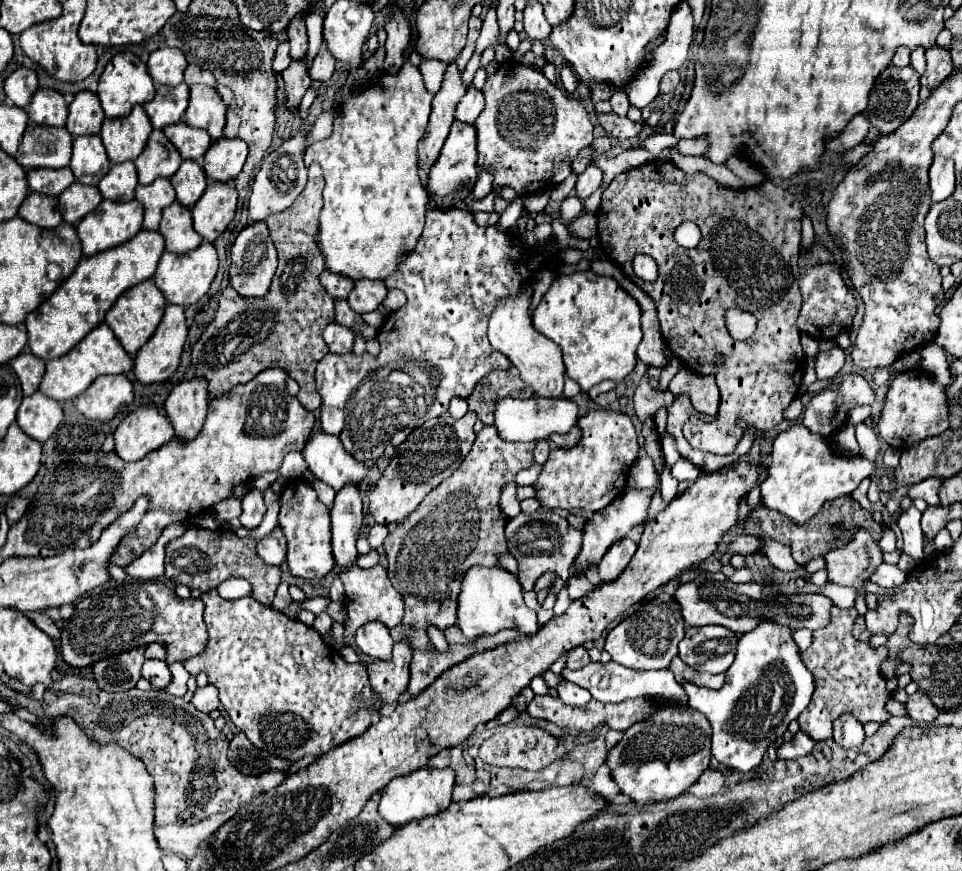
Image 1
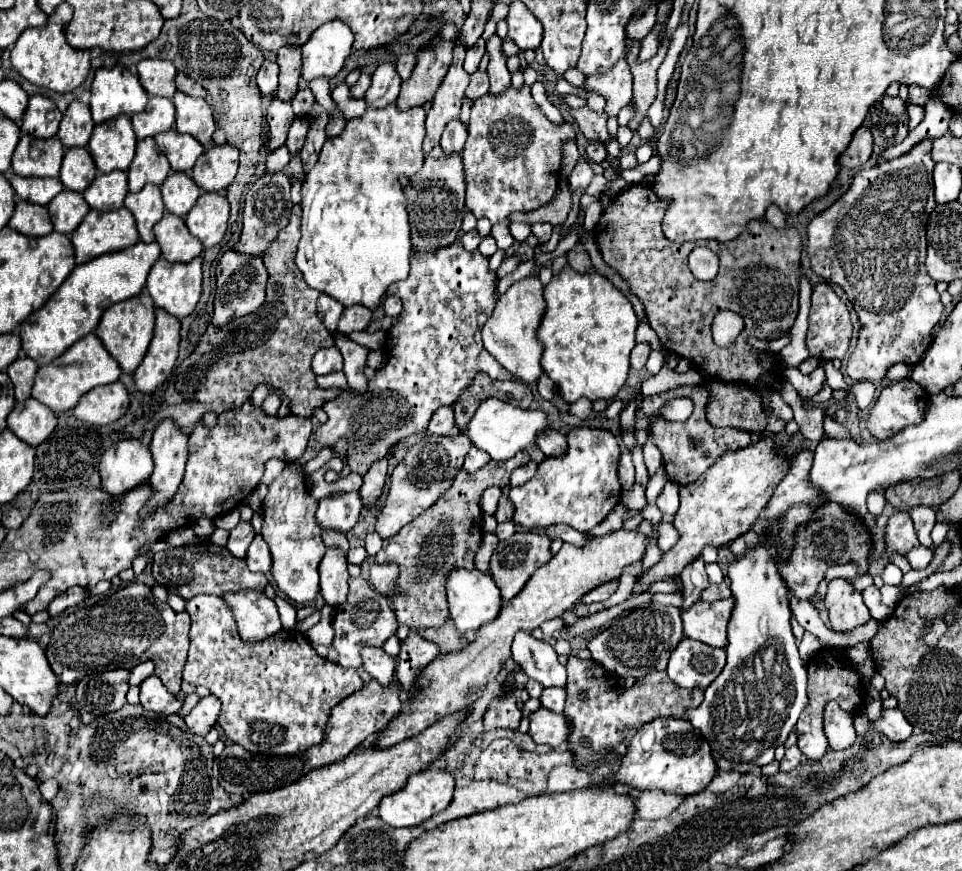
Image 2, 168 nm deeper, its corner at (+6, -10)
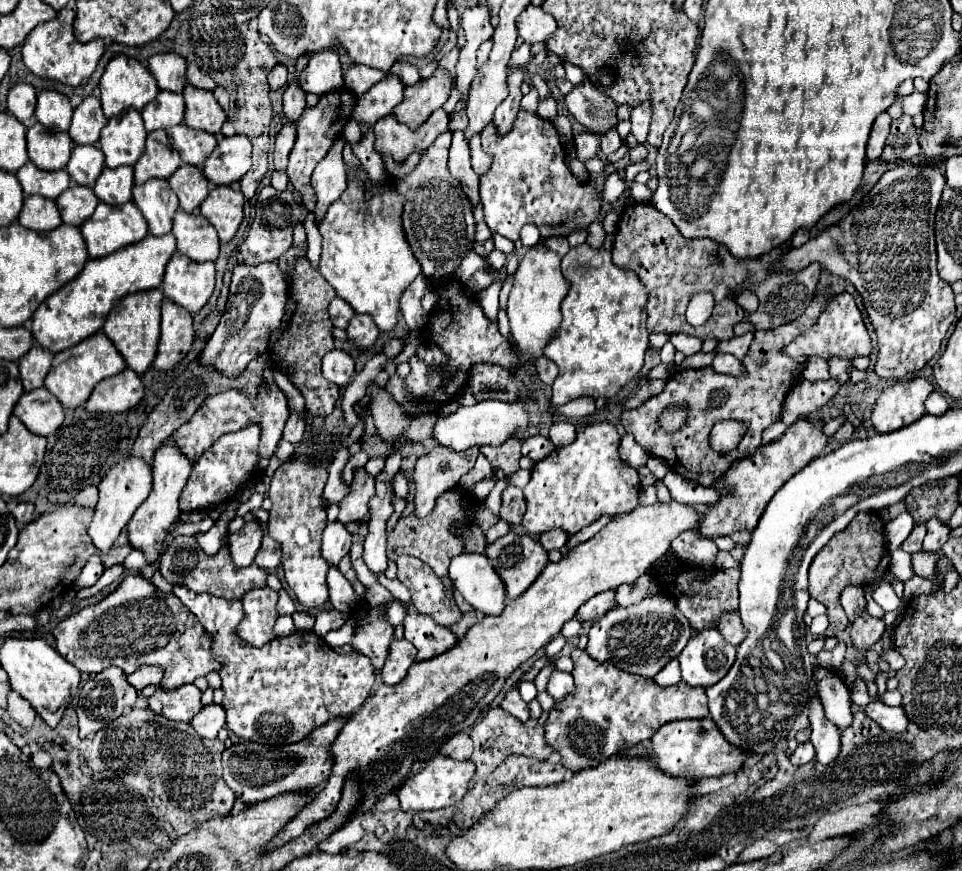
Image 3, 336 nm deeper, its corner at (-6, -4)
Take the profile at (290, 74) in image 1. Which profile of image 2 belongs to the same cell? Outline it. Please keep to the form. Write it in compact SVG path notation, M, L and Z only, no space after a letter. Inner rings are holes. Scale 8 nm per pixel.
M273 96L269 112L267 112L269 134L271 134L269 150L275 150L277 146L285 144L287 130L289 130L293 118L295 118L295 114L293 114L293 108L291 108L291 100L281 100L281 98Z

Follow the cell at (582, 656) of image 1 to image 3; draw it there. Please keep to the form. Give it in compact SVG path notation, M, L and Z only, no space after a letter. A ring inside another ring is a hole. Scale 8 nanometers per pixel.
M581 648L571 652L571 660L575 664L571 672L575 688L565 700L555 702L545 722L545 742L561 754L561 764L571 772L595 768L613 754L651 740L667 722L709 716L703 688L693 688L683 680L675 686L661 688L653 680L621 672L611 664L597 664Z

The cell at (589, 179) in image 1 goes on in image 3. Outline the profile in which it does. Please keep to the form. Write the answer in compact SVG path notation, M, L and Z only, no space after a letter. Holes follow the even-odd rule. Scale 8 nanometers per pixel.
M581 132L581 134L577 134L575 136L575 150L577 150L577 158L581 160L581 162L585 162L585 160L589 160L591 156L595 156L597 154L597 150L599 150L599 140L597 140L597 136L595 134L591 134L591 132Z

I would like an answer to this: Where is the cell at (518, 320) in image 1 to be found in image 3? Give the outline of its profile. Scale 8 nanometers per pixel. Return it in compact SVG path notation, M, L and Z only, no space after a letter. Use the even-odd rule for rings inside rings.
M535 244L529 248L519 262L515 282L509 294L509 306L507 316L511 322L511 334L517 342L517 348L521 354L529 356L541 356L547 340L555 334L555 330L561 324L561 310L559 304L569 292L569 282L561 274L561 256L543 244Z

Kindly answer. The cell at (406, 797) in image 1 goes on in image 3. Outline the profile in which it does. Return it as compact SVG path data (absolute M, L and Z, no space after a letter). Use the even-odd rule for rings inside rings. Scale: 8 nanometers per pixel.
M435 756L431 758L425 768L419 774L413 774L407 778L407 782L399 788L397 796L401 802L403 810L437 810L437 808L447 808L459 802L469 786L469 780L475 774L475 764L471 760L453 760L447 756Z

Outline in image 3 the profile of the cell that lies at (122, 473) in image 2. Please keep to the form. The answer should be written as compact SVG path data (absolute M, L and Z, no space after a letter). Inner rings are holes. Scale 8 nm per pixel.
M133 456L121 458L119 464L107 472L107 476L99 484L99 502L95 506L95 516L89 526L89 536L97 546L97 550L107 552L115 544L115 540L119 538L119 534L139 508L139 504L145 500L145 496L149 496L149 484L151 484L151 466Z

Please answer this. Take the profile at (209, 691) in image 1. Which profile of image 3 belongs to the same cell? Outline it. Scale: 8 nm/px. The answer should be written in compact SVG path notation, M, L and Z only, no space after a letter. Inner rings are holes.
M209 704L201 708L189 724L201 738L217 738L217 732L225 726L225 710L217 704Z

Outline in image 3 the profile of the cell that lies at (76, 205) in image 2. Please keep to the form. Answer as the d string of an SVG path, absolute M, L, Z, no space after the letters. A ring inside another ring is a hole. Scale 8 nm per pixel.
M73 184L57 198L57 208L61 212L63 222L73 226L81 226L95 212L97 204L99 200L93 194L93 190L89 186L79 186L79 184Z

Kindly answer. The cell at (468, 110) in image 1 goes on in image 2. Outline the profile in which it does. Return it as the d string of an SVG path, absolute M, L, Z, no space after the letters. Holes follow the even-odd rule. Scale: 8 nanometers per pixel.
M455 118L445 126L445 132L441 136L441 146L443 150L447 150L447 154L461 152L465 138L467 138L467 126L459 118Z

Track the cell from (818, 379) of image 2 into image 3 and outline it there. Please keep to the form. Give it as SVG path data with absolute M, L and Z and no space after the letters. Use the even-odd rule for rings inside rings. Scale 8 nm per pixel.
M835 378L819 380L819 382L803 380L801 384L797 384L789 392L789 396L787 396L785 404L783 404L781 420L787 426L791 426L795 420L805 418L807 414L811 414L817 408L821 408L823 404L827 404L839 392L839 388L841 388L841 384Z

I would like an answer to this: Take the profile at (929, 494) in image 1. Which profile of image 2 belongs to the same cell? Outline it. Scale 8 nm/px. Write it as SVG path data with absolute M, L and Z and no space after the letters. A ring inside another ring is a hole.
M913 506L913 508L909 510L909 516L913 518L913 522L915 522L915 526L917 526L919 542L921 542L923 546L931 548L933 542L931 542L929 534L931 534L931 530L933 530L933 526L935 526L935 510L929 508L929 506Z

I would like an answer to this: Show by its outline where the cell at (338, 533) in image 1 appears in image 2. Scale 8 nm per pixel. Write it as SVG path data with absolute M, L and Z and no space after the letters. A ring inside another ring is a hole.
M337 546L327 548L327 554L319 564L319 574L321 574L321 596L325 598L325 602L331 606L345 602L349 580L347 554Z

